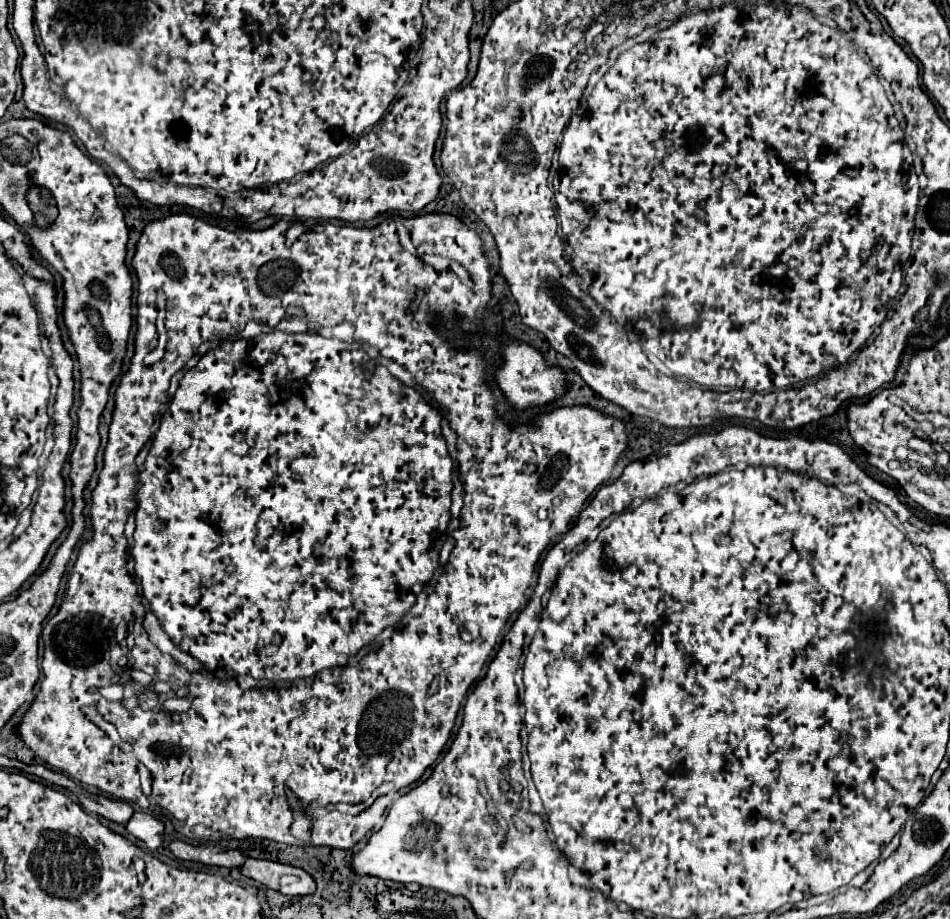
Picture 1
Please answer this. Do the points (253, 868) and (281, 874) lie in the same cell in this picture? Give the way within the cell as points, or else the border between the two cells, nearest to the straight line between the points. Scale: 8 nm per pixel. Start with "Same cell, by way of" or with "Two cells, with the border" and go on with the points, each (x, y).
Same cell, by way of (267, 872)

